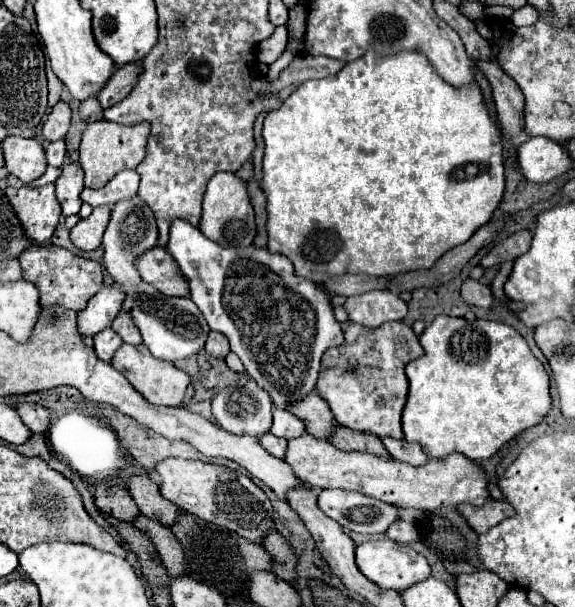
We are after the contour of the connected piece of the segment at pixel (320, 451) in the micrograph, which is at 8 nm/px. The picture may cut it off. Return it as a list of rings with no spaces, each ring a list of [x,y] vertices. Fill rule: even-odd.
[[[267,432],[261,436],[261,446],[275,458],[285,456],[285,462],[291,466],[293,474],[311,488],[339,488],[361,492],[393,506],[419,508],[427,512],[433,512],[441,506],[459,506],[463,502],[483,506],[491,498],[487,492],[487,478],[483,468],[463,454],[451,454],[447,460],[429,460],[425,466],[417,468],[393,458],[385,460],[367,452],[341,452],[327,440],[315,440],[307,432],[299,438],[293,438],[289,446],[285,438],[277,438]]]

